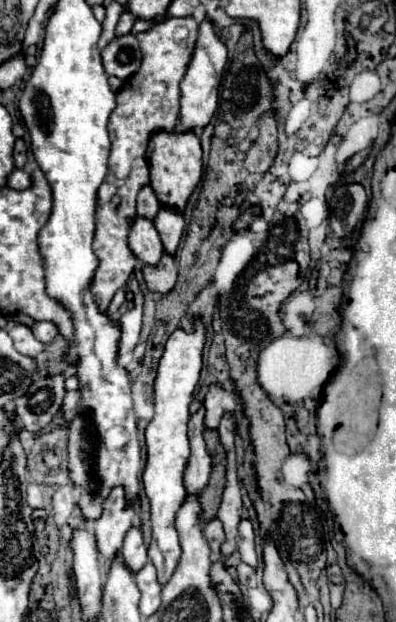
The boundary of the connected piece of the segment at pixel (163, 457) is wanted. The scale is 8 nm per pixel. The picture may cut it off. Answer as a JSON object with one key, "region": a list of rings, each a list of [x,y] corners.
{"region":[[[201,318],[193,320],[193,328],[189,332],[177,328],[169,336],[155,380],[155,416],[145,430],[147,466],[143,472],[143,484],[147,482],[145,494],[151,504],[151,528],[153,528],[153,540],[149,544],[149,560],[157,568],[157,578],[161,586],[169,582],[181,556],[179,536],[175,528],[175,514],[187,496],[183,474],[189,460],[189,438],[187,438],[187,422],[191,416],[189,404],[203,368],[205,340],[207,340],[207,330]]]}

